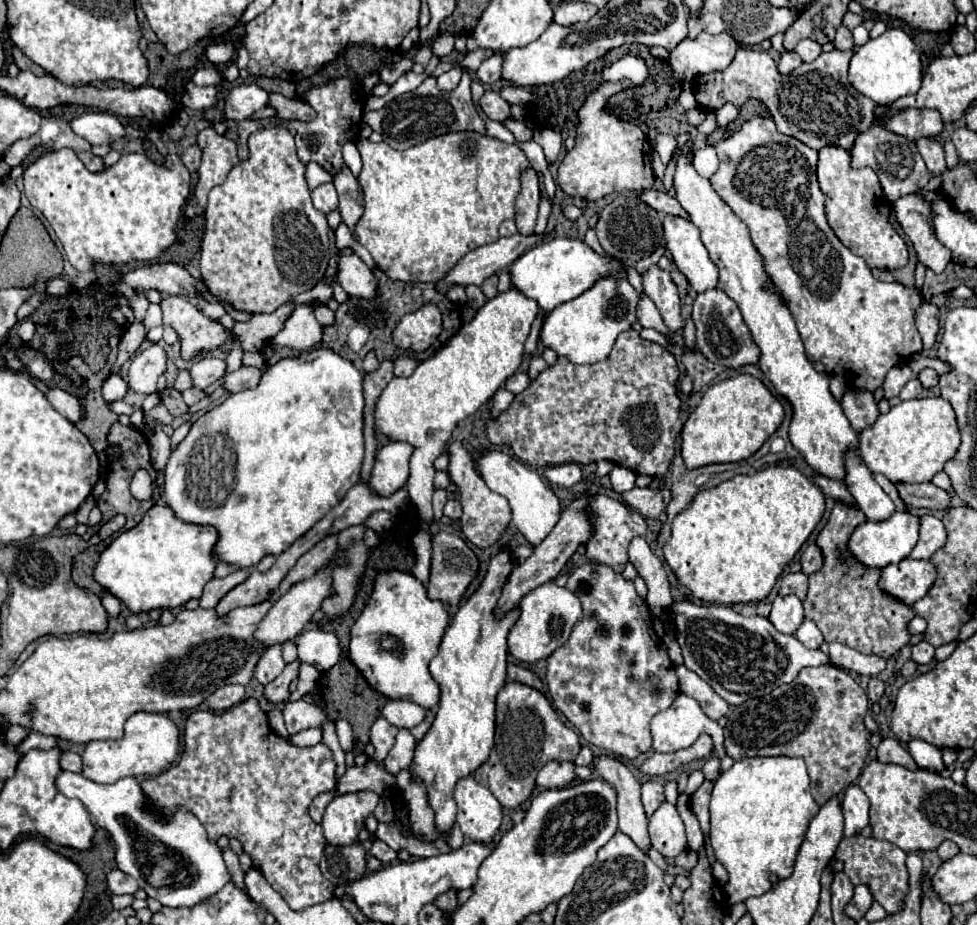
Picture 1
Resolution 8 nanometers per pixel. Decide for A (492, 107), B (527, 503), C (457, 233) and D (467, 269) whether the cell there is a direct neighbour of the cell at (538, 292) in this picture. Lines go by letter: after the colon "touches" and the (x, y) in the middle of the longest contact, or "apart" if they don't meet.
A: apart
B: apart
C: apart
D: touches (520, 255)

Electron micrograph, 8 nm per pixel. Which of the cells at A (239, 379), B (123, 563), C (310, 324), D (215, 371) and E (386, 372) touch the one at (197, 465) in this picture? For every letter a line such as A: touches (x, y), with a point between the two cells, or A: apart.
A: touches (251, 387)
B: touches (199, 524)
C: touches (309, 349)
D: apart
E: touches (363, 422)

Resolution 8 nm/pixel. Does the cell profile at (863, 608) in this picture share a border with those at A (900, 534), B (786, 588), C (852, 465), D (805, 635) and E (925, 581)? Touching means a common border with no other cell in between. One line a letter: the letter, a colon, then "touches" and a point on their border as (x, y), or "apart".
A: touches (852, 552)
B: touches (807, 589)
C: touches (862, 511)
D: touches (818, 628)
E: touches (890, 593)

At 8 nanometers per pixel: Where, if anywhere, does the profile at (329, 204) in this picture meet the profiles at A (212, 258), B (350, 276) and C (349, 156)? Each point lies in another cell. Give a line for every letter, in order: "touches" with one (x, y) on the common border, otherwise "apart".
A: touches (314, 204)
B: apart
C: apart

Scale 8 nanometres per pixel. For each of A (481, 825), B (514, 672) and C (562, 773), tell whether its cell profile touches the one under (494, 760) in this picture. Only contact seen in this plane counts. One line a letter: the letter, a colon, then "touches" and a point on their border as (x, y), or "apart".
A: touches (489, 790)
B: touches (524, 683)
C: touches (544, 765)

